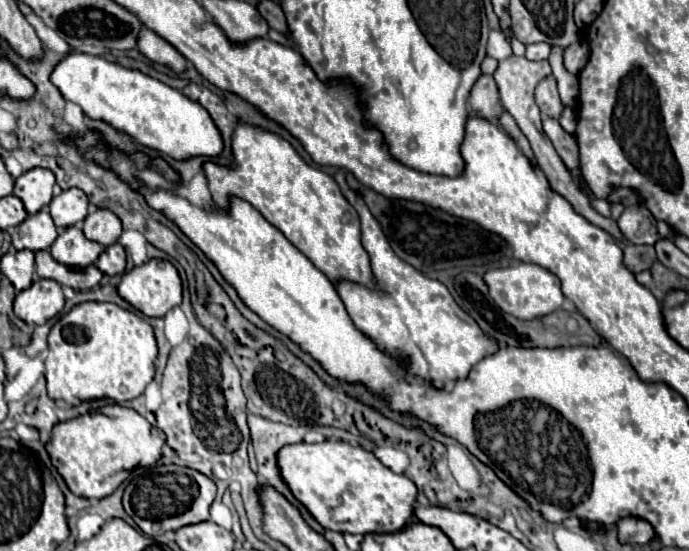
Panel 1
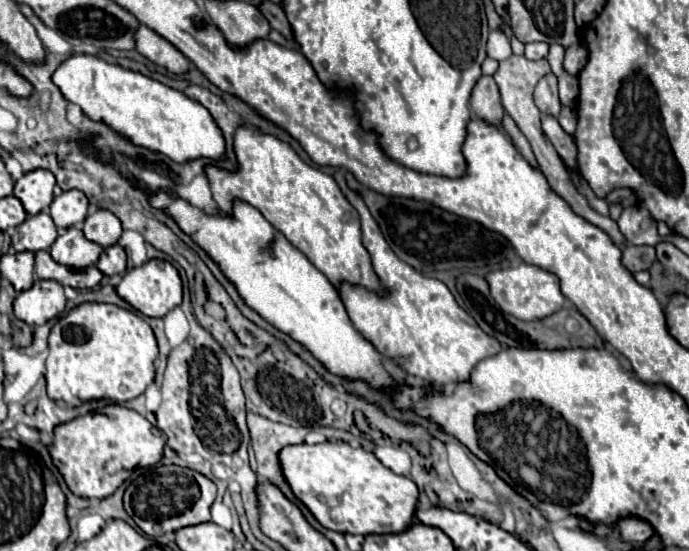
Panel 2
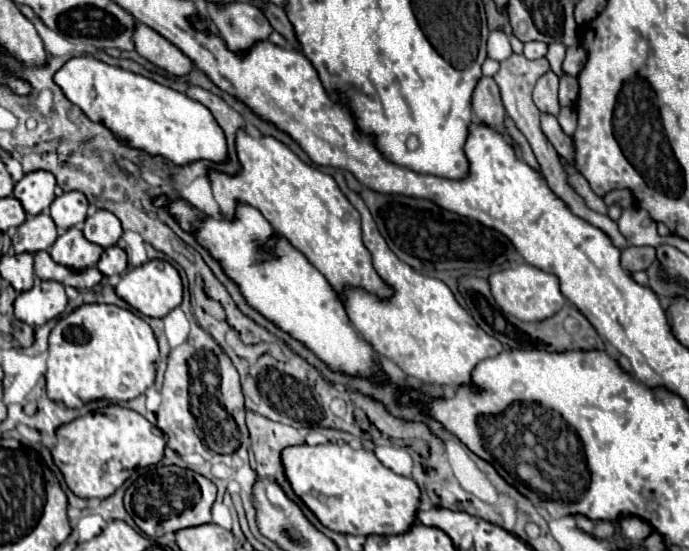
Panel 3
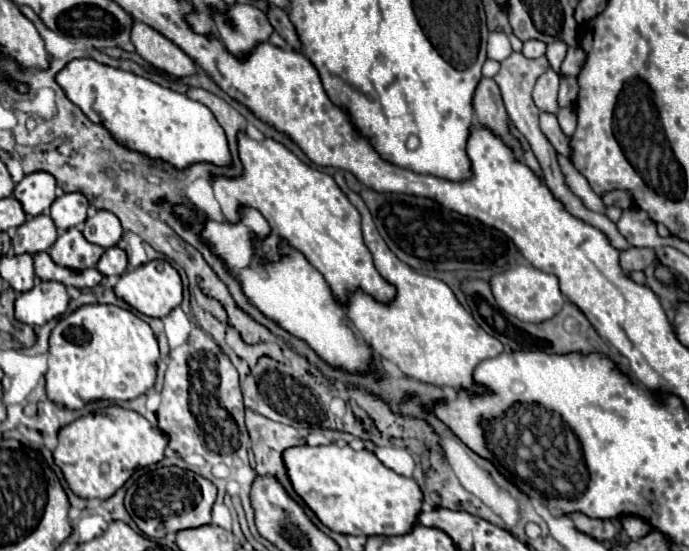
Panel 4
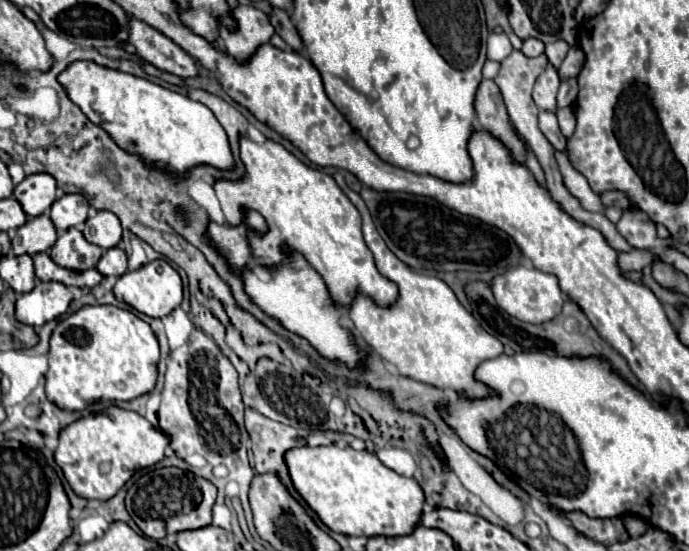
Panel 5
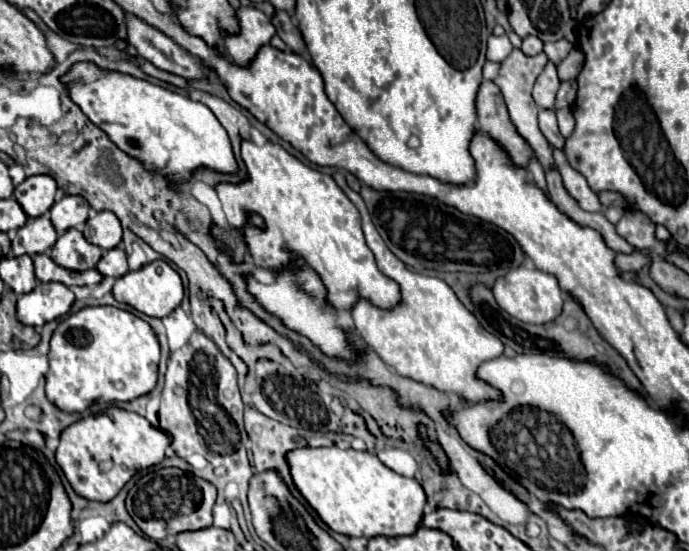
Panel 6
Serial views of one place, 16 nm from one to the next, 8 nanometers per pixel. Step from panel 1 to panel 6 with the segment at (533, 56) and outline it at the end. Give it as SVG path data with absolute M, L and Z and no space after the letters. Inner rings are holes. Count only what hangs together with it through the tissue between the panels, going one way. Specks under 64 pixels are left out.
M524 36L522 38L522 52L528 56L536 56L542 52L542 40L536 40L536 36Z

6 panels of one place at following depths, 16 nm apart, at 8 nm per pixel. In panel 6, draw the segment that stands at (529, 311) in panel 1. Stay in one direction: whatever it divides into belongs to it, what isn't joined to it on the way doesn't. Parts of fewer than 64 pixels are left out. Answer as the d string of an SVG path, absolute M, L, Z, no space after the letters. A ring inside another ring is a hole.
M520 266L520 268L508 272L504 278L496 280L492 292L502 310L506 310L510 316L516 316L518 320L524 320L528 324L552 322L562 312L564 298L562 298L562 290L558 286L556 276L546 274L538 268L530 268L530 272L528 272L526 266Z

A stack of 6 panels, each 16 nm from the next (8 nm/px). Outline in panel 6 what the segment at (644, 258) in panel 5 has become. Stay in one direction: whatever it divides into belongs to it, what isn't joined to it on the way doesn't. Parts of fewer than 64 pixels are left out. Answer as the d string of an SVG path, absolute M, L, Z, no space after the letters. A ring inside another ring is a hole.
M642 252L616 254L616 268L622 270L622 272L636 272L644 266L648 266L648 256L642 254Z

